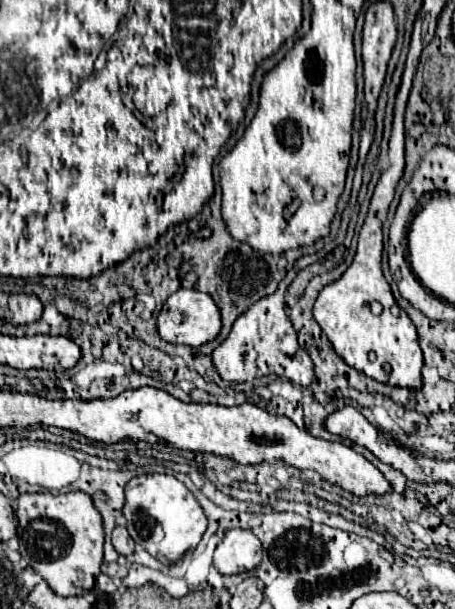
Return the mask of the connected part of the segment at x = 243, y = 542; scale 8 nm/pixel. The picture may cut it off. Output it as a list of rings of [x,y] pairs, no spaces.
[[[233,528],[225,532],[221,544],[215,548],[213,566],[221,574],[239,574],[249,572],[259,566],[263,558],[261,542],[251,534],[251,530]]]

